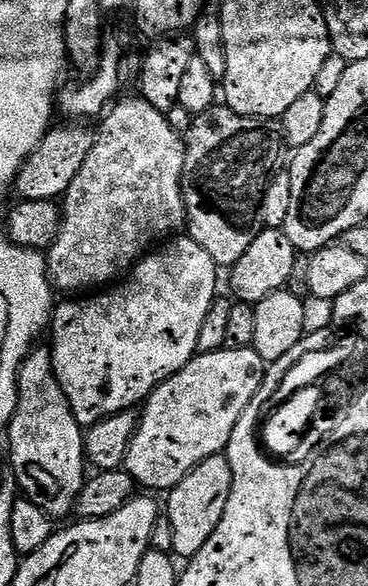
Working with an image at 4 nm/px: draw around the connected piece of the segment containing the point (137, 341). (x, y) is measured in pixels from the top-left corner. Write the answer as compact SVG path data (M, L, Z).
M173 238L146 254L120 282L84 298L62 299L65 301L54 307L51 313L53 369L81 425L97 424L108 416L144 405L149 395L190 359L191 350L199 342L199 330L203 330L203 318L207 318L207 310L211 310L219 296L217 272L219 265L215 258L199 242Z

